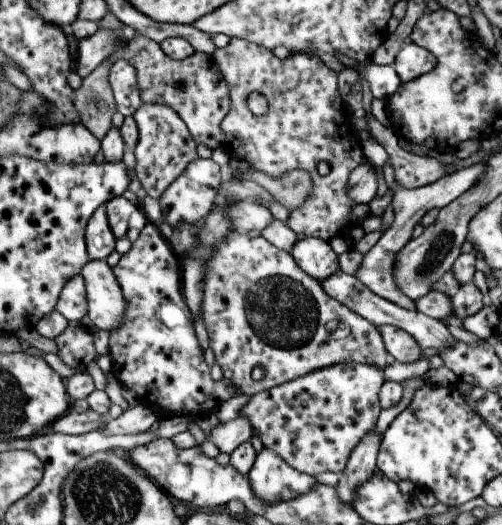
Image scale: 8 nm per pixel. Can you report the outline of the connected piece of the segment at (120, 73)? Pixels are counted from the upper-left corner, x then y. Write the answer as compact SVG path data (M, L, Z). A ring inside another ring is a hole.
M117 60L111 65L108 77L116 102L116 110L124 117L132 117L142 103L135 70L125 60Z

